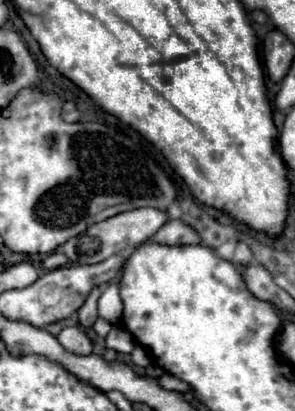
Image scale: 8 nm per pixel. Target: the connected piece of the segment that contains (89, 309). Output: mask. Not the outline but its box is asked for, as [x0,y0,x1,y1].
[78,287,100,327]

